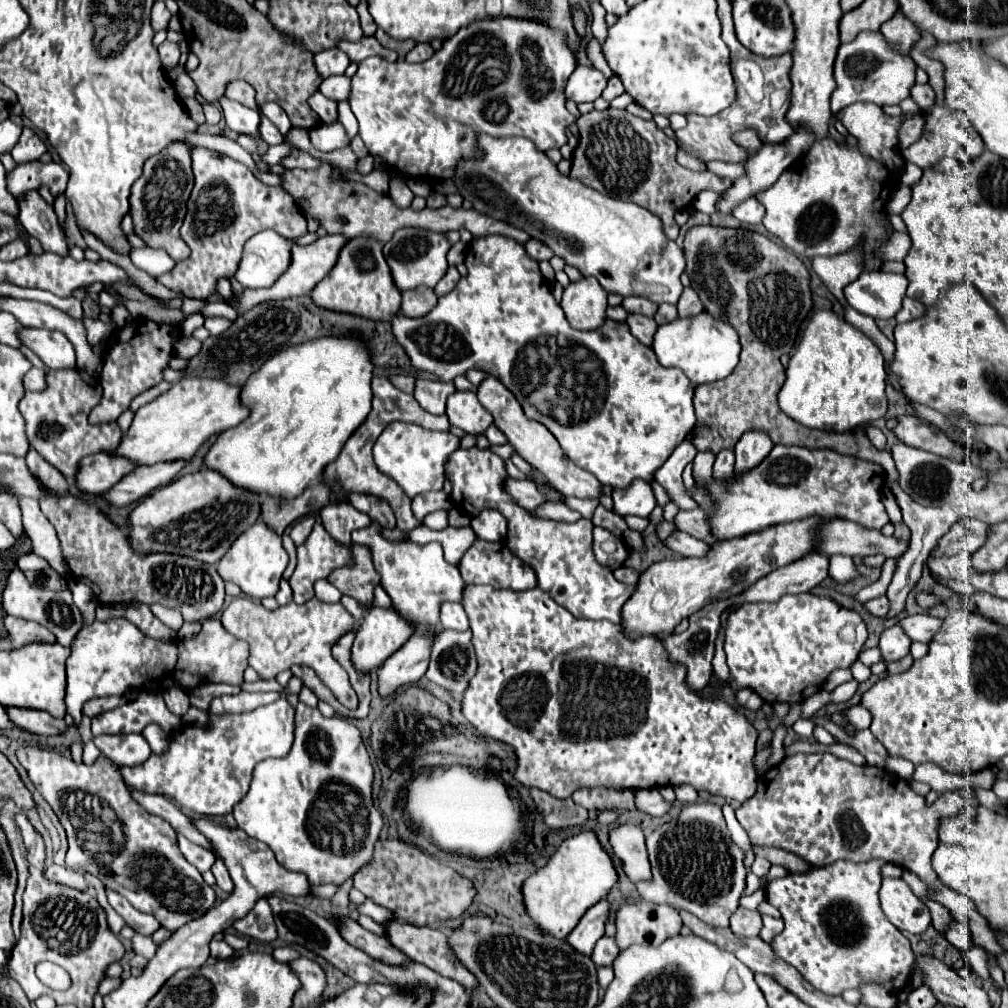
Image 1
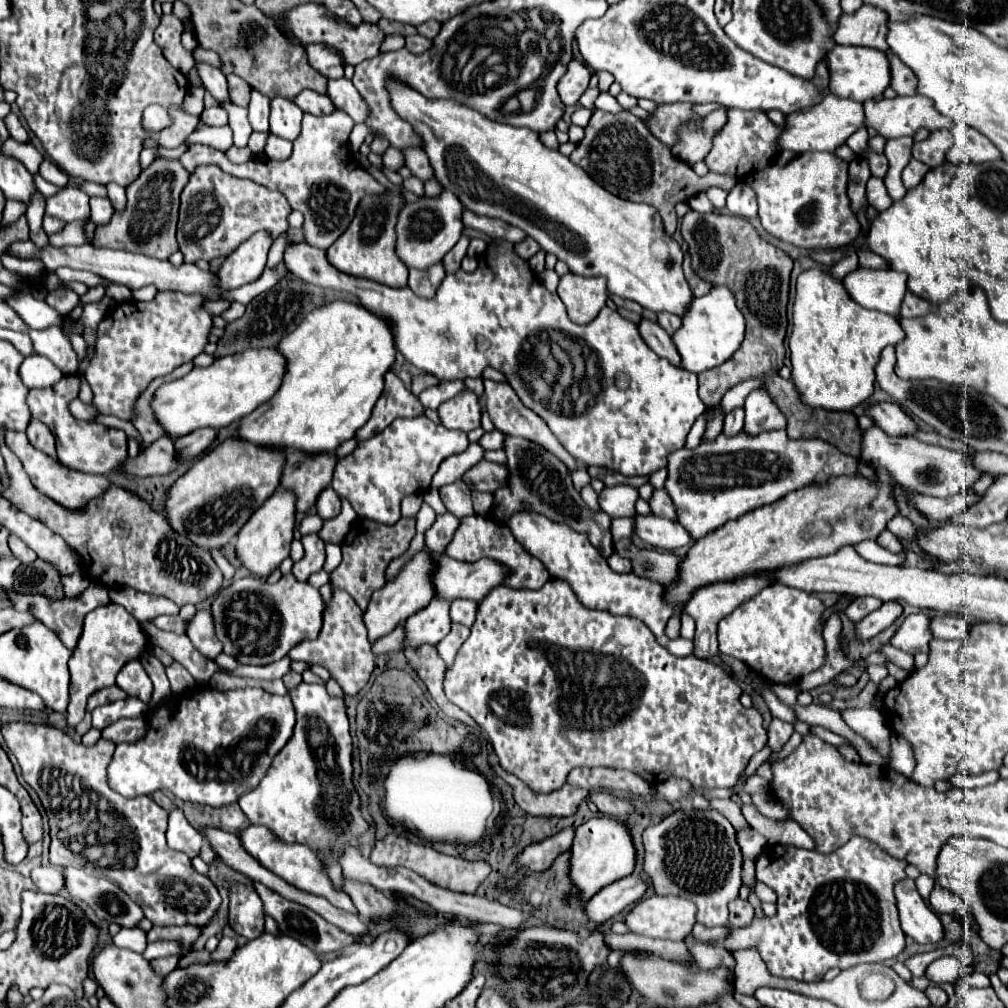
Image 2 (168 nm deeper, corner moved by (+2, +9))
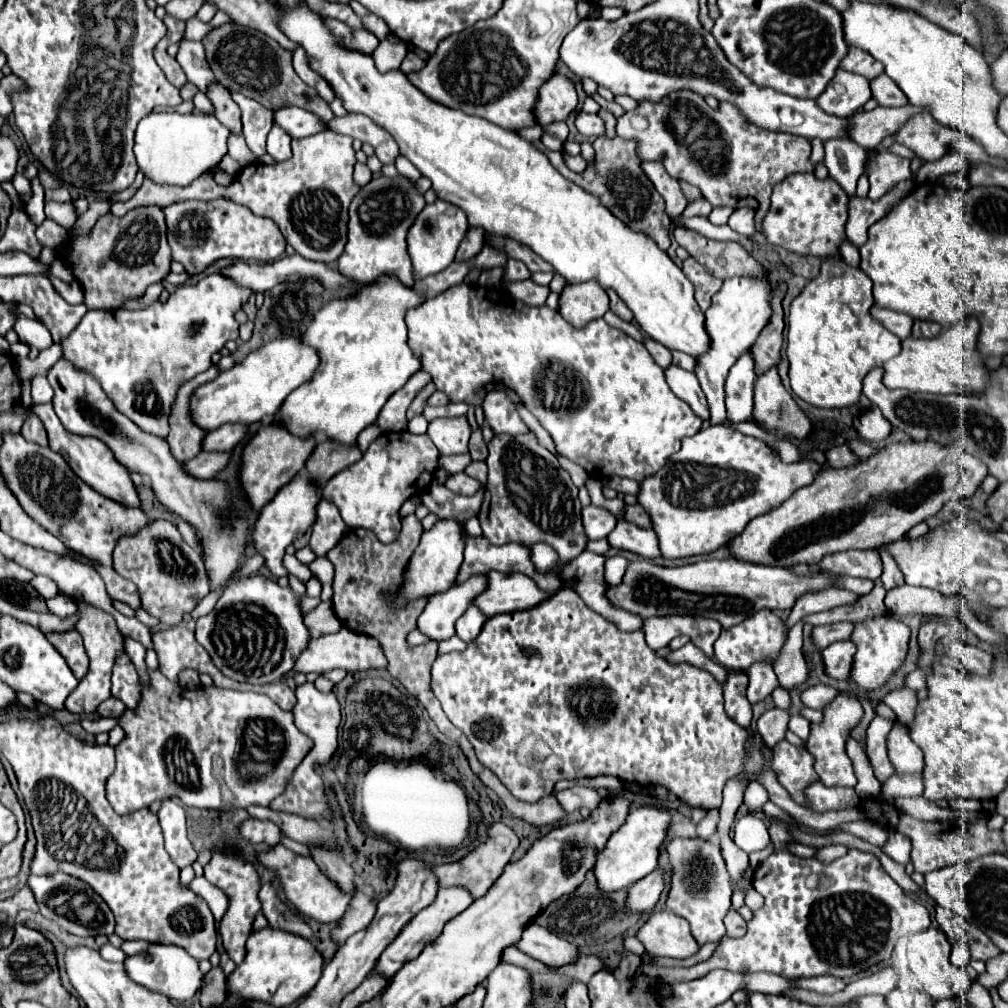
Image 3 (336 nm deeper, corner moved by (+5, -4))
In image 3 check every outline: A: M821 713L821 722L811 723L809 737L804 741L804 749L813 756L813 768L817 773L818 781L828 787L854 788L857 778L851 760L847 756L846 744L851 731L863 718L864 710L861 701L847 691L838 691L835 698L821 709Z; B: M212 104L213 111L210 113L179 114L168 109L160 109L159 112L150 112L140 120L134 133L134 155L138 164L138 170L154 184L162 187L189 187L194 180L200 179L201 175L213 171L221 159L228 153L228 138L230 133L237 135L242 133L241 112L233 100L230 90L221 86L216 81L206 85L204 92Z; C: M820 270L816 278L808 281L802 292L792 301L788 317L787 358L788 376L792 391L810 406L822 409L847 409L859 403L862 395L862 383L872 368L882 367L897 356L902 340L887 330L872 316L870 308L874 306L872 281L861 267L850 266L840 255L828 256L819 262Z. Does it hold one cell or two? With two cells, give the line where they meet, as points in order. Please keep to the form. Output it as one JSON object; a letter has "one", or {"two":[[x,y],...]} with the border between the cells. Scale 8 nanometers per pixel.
{"A":"one","B":{"two":[[211,114],[220,122],[230,132]]},"C":"one"}

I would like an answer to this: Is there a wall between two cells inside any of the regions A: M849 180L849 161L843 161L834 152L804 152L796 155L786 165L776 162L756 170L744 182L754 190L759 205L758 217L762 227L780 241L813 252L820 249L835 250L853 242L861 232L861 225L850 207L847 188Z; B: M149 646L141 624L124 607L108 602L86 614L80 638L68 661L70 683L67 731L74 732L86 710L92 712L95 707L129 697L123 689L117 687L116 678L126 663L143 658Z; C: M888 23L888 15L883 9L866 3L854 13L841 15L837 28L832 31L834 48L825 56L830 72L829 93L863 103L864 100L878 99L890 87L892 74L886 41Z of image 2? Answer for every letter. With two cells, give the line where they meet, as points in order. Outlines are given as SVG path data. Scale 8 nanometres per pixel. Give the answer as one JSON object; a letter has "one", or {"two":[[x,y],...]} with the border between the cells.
{"A":"one","B":{"two":[[114,684],[93,692],[86,700],[87,709]]},"C":{"two":[[835,44],[872,46],[886,52]]}}

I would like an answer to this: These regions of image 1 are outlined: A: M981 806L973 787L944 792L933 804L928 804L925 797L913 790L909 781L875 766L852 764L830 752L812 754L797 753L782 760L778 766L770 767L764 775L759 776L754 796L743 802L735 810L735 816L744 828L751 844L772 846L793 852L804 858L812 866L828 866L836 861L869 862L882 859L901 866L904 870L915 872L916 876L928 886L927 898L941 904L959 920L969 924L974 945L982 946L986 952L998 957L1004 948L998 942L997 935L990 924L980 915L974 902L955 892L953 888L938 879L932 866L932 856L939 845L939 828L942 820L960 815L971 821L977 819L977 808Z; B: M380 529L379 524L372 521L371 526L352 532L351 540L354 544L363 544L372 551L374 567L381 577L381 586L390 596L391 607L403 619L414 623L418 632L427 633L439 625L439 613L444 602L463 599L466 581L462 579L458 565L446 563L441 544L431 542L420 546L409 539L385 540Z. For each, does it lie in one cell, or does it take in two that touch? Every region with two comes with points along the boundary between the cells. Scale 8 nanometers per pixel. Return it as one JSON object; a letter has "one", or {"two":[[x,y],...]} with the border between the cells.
{"A":"one","B":"one"}

